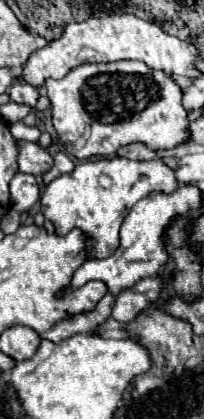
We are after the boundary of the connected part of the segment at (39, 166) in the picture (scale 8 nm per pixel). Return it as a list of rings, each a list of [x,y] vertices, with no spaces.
[[[19,141],[21,153],[19,153],[19,171],[29,173],[29,175],[45,175],[53,167],[53,157],[49,151],[41,149],[37,143],[27,143]]]

